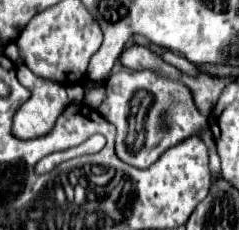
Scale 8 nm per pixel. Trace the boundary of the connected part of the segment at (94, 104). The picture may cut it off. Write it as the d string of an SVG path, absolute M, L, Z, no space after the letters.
M97 88L97 90L87 90L87 94L85 94L85 104L89 104L91 108L99 108L99 104L103 102L103 98L105 98L105 90L103 88Z

